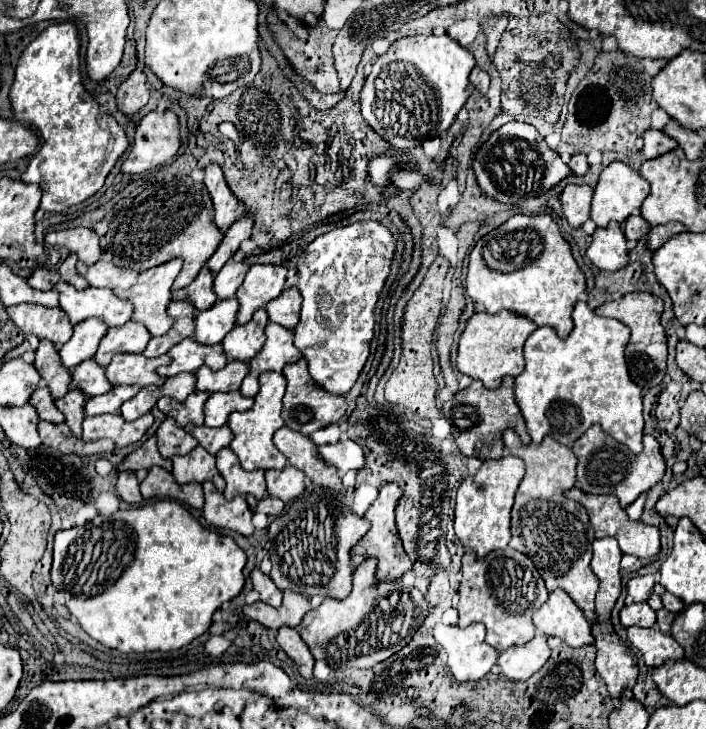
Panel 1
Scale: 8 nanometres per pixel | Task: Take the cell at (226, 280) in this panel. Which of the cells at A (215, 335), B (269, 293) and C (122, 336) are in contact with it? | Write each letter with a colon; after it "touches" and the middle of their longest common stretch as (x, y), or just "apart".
A: touches (226, 299)
B: touches (243, 281)
C: apart

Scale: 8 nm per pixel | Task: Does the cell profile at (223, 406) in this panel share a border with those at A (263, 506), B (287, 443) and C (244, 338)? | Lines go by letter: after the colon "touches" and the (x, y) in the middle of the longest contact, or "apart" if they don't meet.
A: apart
B: apart
C: apart

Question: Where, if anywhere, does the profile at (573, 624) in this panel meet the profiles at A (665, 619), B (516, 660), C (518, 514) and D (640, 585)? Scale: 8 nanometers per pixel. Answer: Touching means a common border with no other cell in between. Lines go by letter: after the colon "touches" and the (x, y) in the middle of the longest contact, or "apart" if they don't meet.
A: apart
B: touches (542, 632)
C: touches (573, 601)
D: apart

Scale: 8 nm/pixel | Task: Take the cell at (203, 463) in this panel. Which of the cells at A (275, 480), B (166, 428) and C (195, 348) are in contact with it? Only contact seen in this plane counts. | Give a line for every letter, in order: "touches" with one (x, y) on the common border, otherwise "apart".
A: apart
B: touches (184, 454)
C: apart

